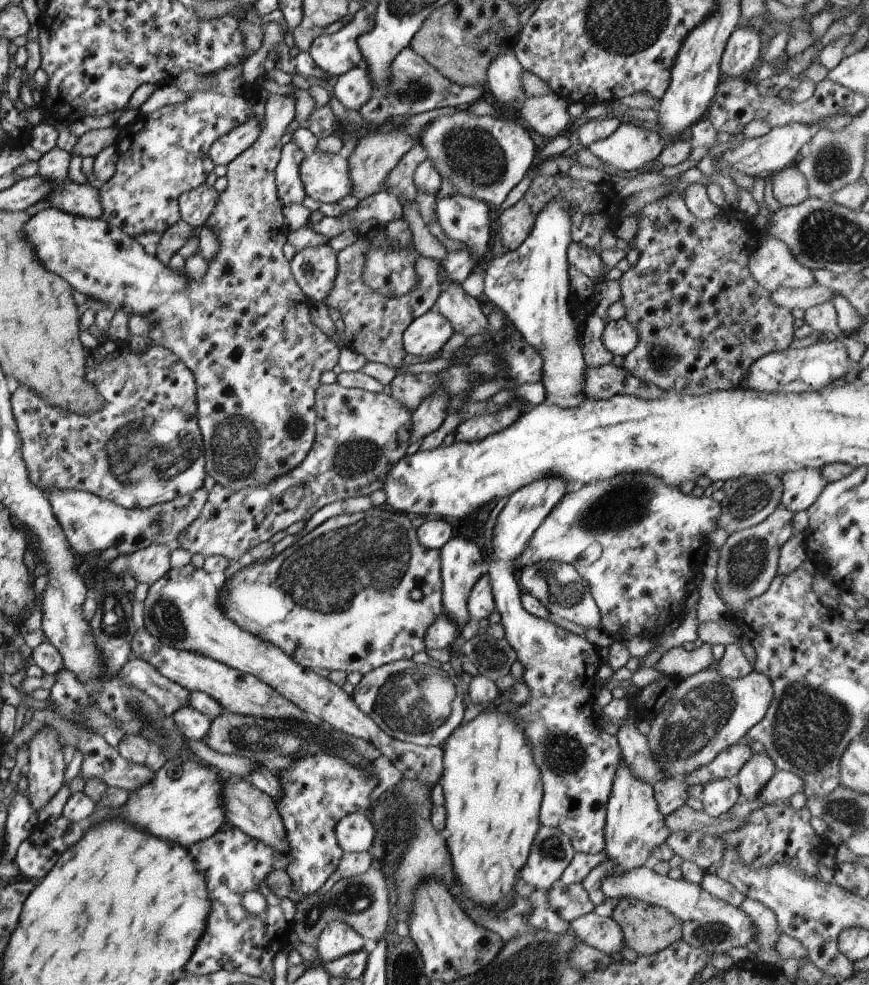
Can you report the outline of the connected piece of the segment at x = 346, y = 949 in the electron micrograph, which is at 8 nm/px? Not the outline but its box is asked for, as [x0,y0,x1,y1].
[316,920,364,964]

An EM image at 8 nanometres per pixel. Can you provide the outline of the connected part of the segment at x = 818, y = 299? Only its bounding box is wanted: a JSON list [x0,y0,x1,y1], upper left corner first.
[770,284,837,311]

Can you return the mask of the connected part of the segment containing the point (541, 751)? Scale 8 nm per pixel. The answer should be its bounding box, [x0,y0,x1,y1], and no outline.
[486,478,621,856]

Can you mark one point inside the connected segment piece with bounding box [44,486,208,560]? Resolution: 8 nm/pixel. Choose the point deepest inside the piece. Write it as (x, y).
(89, 523)

